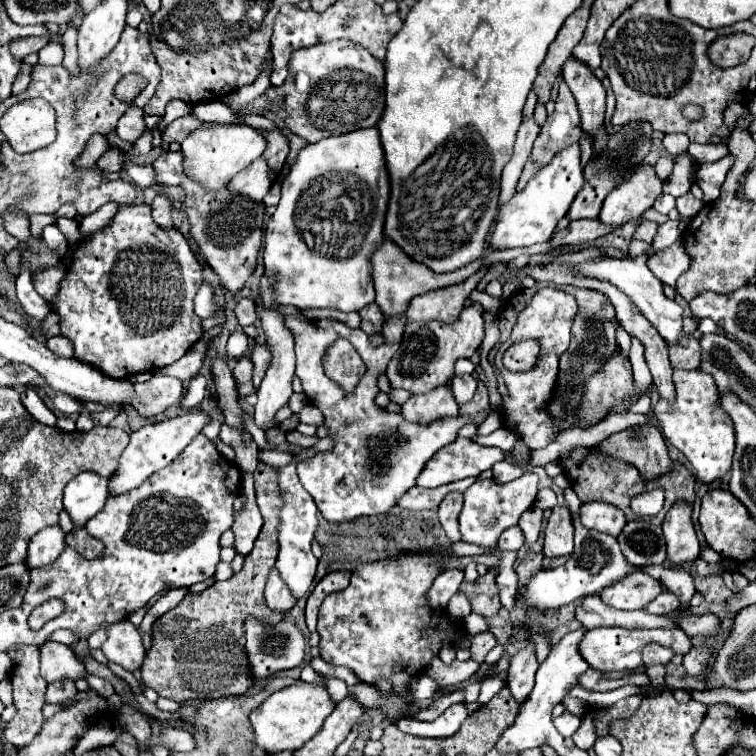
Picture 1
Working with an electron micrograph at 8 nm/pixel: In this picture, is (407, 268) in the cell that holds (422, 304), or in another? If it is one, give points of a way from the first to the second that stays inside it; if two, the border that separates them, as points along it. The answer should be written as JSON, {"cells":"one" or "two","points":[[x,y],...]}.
{"cells":"two","points":[[404,316],[405,309],[413,297],[428,293],[429,291],[442,289],[443,287],[463,283],[471,275],[477,273],[483,265]]}

